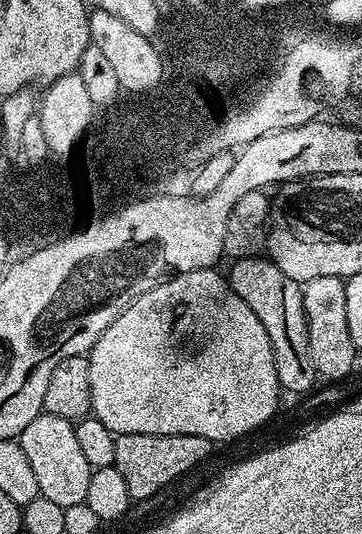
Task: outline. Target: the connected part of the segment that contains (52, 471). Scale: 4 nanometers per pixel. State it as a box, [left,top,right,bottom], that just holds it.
[19,413,91,508]

